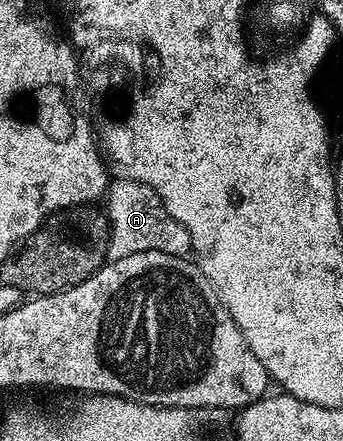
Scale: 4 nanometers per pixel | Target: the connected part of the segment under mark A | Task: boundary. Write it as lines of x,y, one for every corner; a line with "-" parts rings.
117,178
106,192
108,216
108,259
130,257
134,253
161,251
167,255
187,256
192,251
190,233
162,205
150,185
133,179

